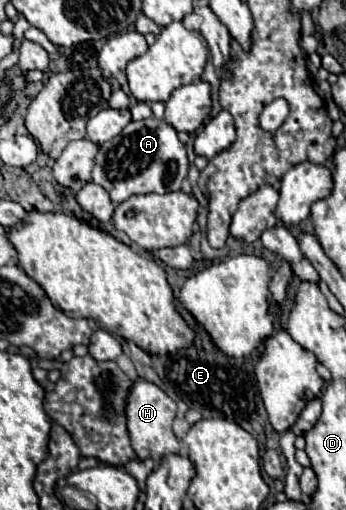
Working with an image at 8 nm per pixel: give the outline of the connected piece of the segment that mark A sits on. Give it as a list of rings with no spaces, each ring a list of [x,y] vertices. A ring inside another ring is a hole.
[[[154,116],[140,122],[130,122],[114,140],[104,142],[92,170],[92,180],[104,186],[116,204],[136,194],[166,194],[180,190],[180,184],[186,176],[188,156],[184,144],[178,140],[176,130],[168,122]]]

